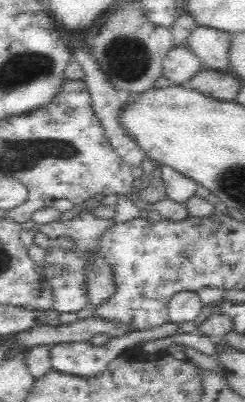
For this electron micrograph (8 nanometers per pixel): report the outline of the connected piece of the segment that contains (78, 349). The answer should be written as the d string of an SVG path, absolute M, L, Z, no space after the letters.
M168 321L158 328L145 330L146 332L131 332L117 338L112 337L104 346L96 346L90 343L90 341L56 345L51 347L51 365L52 368L58 372L74 374L86 378L95 377L96 375L102 374L106 370L108 364L118 355L121 355L124 350L128 350L128 348L134 346L137 347L143 341L156 341L157 339L170 337L171 335L177 334L176 330L178 330L177 324Z

